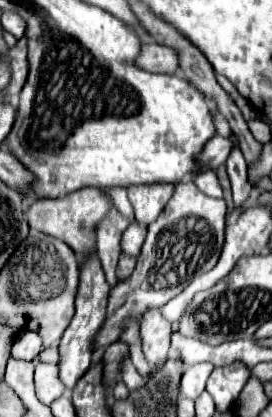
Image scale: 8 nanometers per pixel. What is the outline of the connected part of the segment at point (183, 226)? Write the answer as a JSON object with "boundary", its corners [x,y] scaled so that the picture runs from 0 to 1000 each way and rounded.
{"boundary":[[[658,436],[643,446],[643,465],[614,484],[607,504],[548,542],[489,657],[467,671],[430,671],[430,681],[408,691],[393,758],[349,801],[342,839],[408,830],[438,811],[460,763],[496,758],[518,767],[518,753],[540,739],[592,739],[643,715],[717,657],[768,652],[798,633],[827,576],[827,513],[827,480],[746,470],[710,436]]]}

